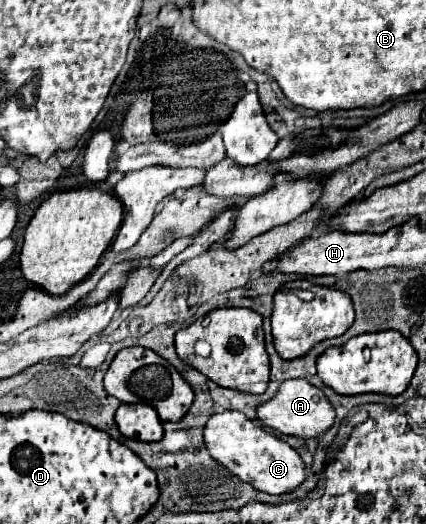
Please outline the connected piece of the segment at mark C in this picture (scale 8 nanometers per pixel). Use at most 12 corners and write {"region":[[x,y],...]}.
{"region":[[239,411],[213,413],[209,455],[259,491],[305,479],[299,453]]}

